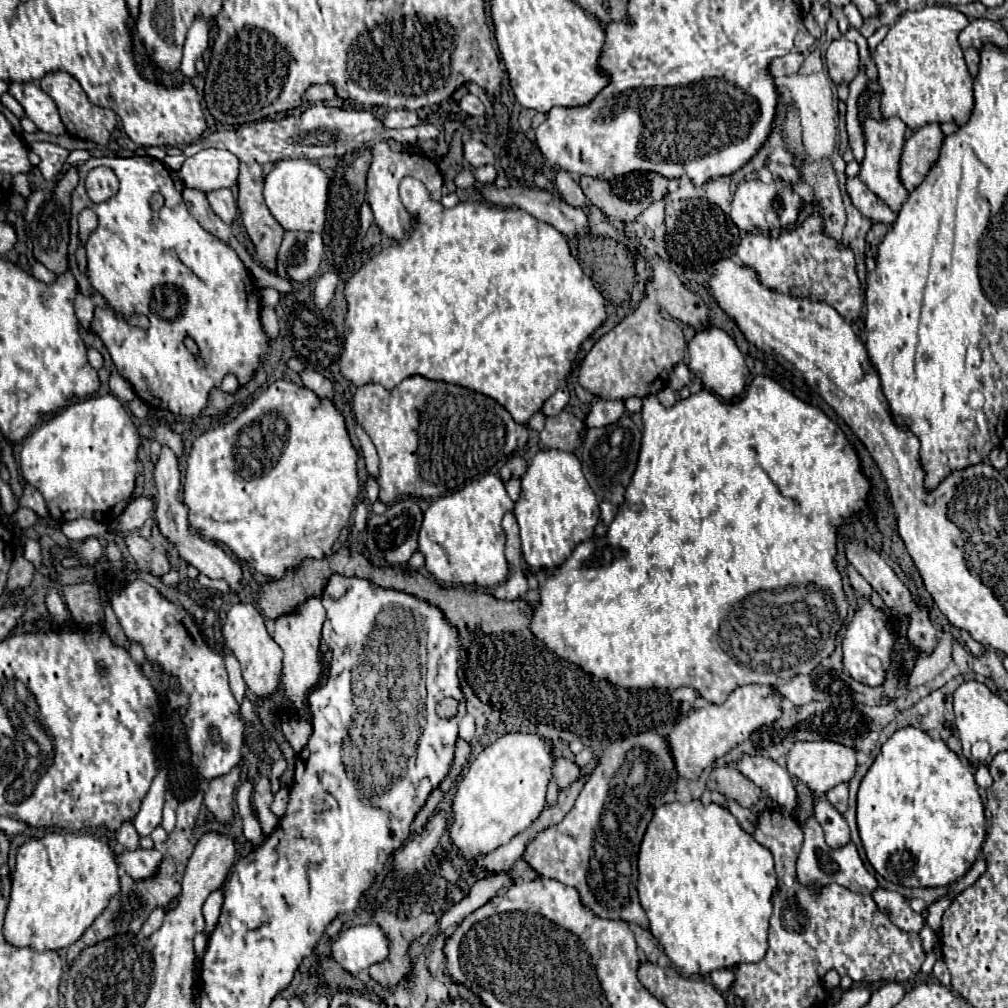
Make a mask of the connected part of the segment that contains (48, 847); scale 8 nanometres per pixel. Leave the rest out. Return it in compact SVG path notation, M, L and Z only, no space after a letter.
M46 832L42 838L32 838L18 848L16 868L12 872L12 894L4 918L4 938L14 948L32 948L36 952L72 946L100 916L114 892L118 892L118 864L106 842L90 834Z

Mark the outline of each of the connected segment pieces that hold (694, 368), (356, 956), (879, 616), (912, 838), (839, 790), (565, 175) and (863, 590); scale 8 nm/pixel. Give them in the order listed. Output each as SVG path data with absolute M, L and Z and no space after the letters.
M708 326L704 330L698 330L696 336L688 342L688 368L690 372L704 384L706 390L718 394L724 400L732 400L742 394L748 378L746 360L736 346L736 342L720 328Z
M376 924L350 926L342 930L330 944L332 958L356 976L360 970L366 970L370 964L386 958L388 940Z
M864 600L858 612L854 614L854 620L846 628L846 636L842 642L844 668L848 668L854 680L868 684L868 686L878 686L884 682L884 672L890 664L892 644L894 644L894 636L890 632L888 616L882 610L878 610L870 600Z
M906 726L896 730L884 744L880 754L876 756L874 764L870 766L868 774L864 776L860 790L858 790L858 830L860 830L860 838L866 850L866 858L868 862L874 866L874 870L884 876L886 880L900 884L900 886L908 886L908 888L932 888L932 886L948 886L956 880L960 880L976 862L980 848L982 848L982 840L986 836L986 818L984 818L984 804L980 794L976 794L976 782L974 782L974 774L968 766L964 766L960 762L960 758L944 744L944 740L932 740L924 730L914 728L914 726Z
M838 784L838 786L834 786L832 790L826 792L826 798L830 800L830 804L832 804L840 814L844 814L846 808L848 808L848 784Z
M558 170L558 176L556 176L556 192L560 194L560 198L566 204L570 204L574 208L582 208L582 206L588 204L586 196L584 196L584 192L580 188L580 184L566 170Z
M849 564L847 566L848 580L851 587L862 597L871 596L874 592L871 585Z

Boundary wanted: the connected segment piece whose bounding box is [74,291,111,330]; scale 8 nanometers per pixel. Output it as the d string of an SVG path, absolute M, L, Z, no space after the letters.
M97 291L92 298L78 294L74 306L76 306L76 316L78 316L82 328L86 328L86 330L90 330L90 322L92 322L95 307L100 306L105 309L111 309L108 302Z

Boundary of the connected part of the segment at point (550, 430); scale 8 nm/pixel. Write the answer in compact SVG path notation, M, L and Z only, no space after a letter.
M560 412L558 416L546 418L546 426L540 432L540 440L546 448L558 448L564 452L574 452L580 444L580 434L586 424L570 412Z

